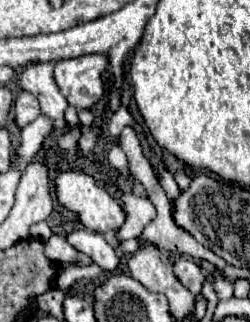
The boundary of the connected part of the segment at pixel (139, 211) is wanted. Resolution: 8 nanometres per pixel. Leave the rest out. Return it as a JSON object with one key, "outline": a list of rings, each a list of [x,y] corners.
{"outline":[[[129,192],[121,196],[121,204],[127,214],[127,222],[123,228],[117,232],[119,240],[129,240],[129,238],[139,238],[143,228],[155,218],[155,206],[151,204],[149,198],[137,198]]]}

